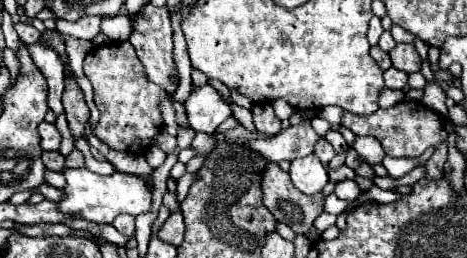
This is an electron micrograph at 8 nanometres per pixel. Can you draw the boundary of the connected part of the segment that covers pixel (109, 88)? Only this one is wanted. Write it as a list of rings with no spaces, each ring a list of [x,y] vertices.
[[[117,41],[91,49],[85,57],[85,75],[93,85],[95,105],[101,111],[101,121],[95,129],[95,137],[117,151],[145,153],[151,147],[153,137],[165,125],[159,105],[167,93],[161,89],[161,85],[147,81],[133,45],[129,41]]]

